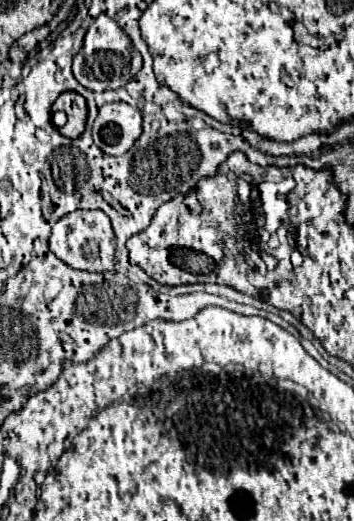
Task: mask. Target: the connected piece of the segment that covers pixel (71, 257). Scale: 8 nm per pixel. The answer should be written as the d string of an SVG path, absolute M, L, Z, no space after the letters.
M75 210L61 220L51 230L49 238L51 252L63 260L67 266L87 272L105 272L115 264L115 236L109 218L101 210Z

